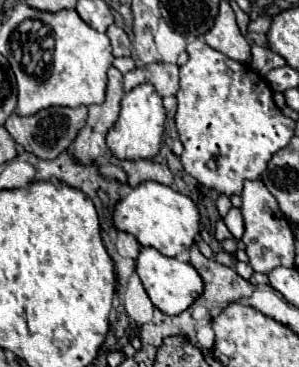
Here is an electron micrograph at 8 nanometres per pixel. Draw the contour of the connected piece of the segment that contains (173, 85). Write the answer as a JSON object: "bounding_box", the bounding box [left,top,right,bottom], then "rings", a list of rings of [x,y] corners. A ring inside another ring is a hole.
{"bounding_box":[124,63,178,97],"rings":[[[152,63],[138,67],[124,75],[124,91],[128,93],[140,83],[152,83],[160,97],[176,95],[178,91],[178,65],[172,63]]]}

